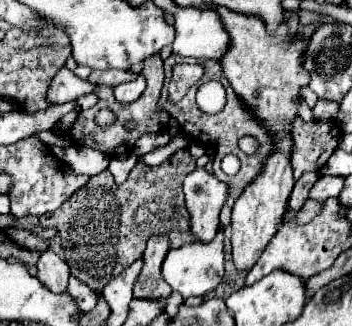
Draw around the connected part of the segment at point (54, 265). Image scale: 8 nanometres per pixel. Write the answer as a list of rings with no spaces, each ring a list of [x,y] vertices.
[[[51,249],[41,253],[37,263],[37,279],[53,293],[65,293],[67,291],[67,279],[69,279],[69,267],[67,263],[55,255]]]

